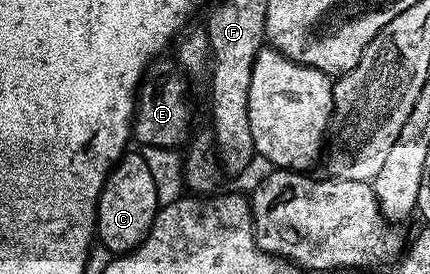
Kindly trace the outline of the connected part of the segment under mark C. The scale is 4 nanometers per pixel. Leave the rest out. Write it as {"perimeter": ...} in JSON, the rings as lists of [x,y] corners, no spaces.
{"perimeter":[[[126,151],[114,164],[97,199],[96,239],[114,254],[134,252],[147,238],[157,217],[158,207],[155,182],[147,162],[143,162],[140,151]]]}

